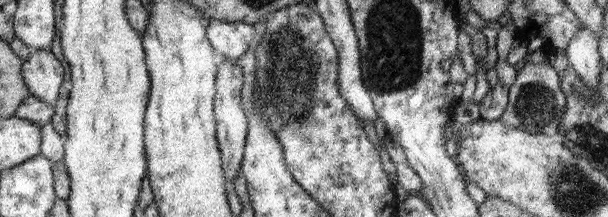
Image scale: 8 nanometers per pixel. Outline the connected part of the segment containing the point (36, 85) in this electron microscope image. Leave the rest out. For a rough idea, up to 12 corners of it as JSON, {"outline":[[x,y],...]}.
{"outline":[[51,51],[23,62],[30,95],[54,106],[65,67]]}

